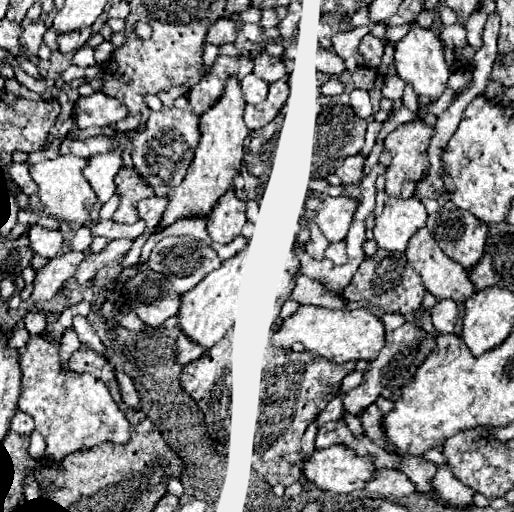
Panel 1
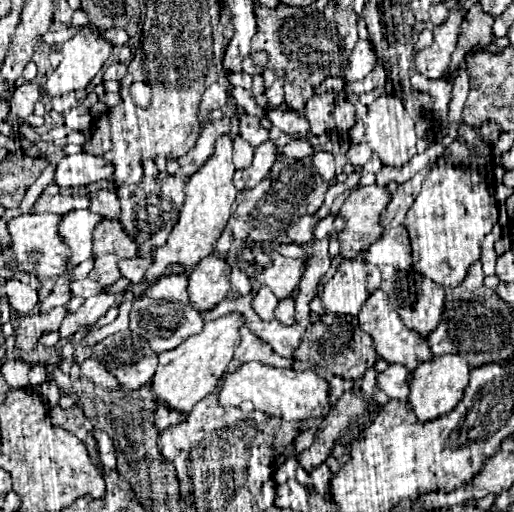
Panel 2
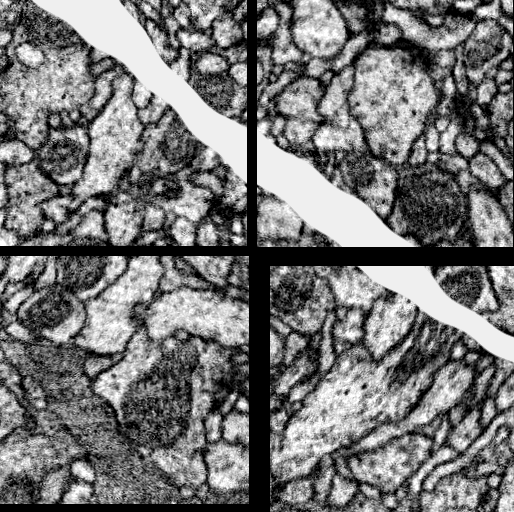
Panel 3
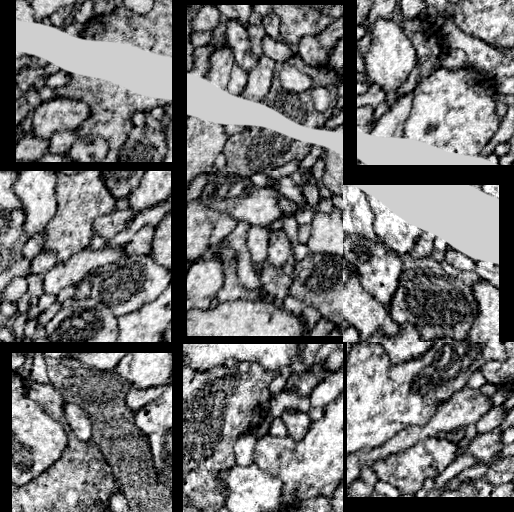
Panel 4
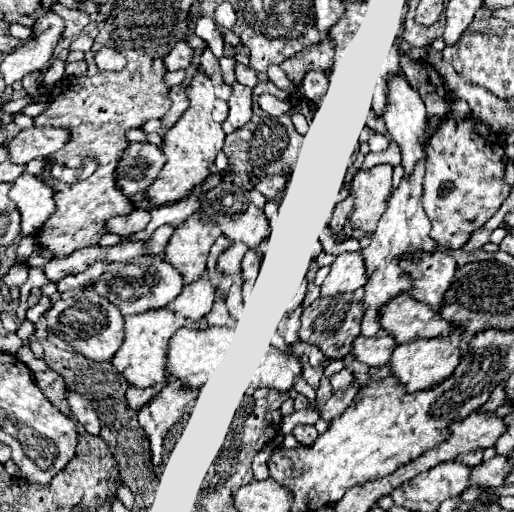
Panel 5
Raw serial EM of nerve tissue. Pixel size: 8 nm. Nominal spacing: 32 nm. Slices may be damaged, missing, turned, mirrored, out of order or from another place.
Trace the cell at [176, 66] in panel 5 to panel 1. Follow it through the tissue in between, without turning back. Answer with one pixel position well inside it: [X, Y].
[224, 33]

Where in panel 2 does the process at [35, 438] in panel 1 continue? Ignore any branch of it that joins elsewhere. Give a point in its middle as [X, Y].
[11, 504]

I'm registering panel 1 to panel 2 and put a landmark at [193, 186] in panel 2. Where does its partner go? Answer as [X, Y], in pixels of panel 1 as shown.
[204, 123]

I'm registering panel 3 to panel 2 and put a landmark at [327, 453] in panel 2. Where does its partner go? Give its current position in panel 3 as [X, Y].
[285, 402]

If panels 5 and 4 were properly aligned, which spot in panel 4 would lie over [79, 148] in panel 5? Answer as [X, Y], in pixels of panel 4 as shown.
[93, 127]

